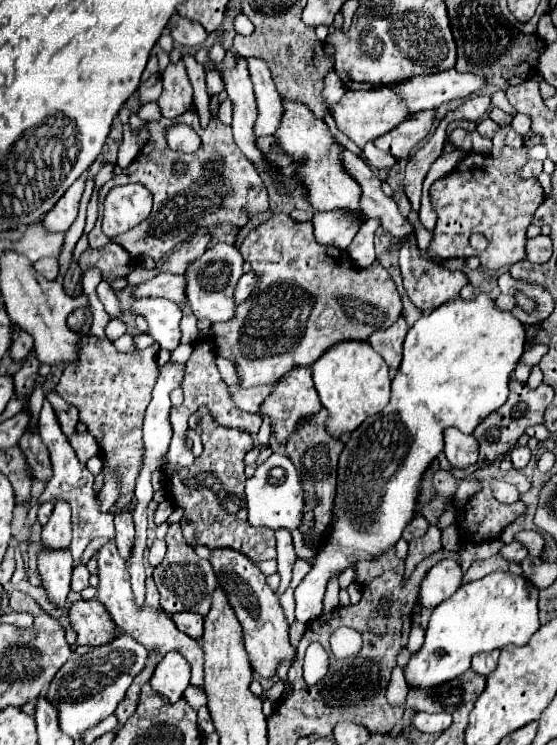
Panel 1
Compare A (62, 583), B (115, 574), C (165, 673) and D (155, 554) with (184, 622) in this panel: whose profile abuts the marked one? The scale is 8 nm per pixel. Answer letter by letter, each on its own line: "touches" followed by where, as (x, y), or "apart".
A: apart
B: touches (181, 630)
C: apart
D: apart

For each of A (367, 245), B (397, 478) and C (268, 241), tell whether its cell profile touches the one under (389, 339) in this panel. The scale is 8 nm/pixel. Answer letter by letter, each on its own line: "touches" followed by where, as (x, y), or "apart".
A: apart
B: touches (401, 348)
C: touches (390, 323)

